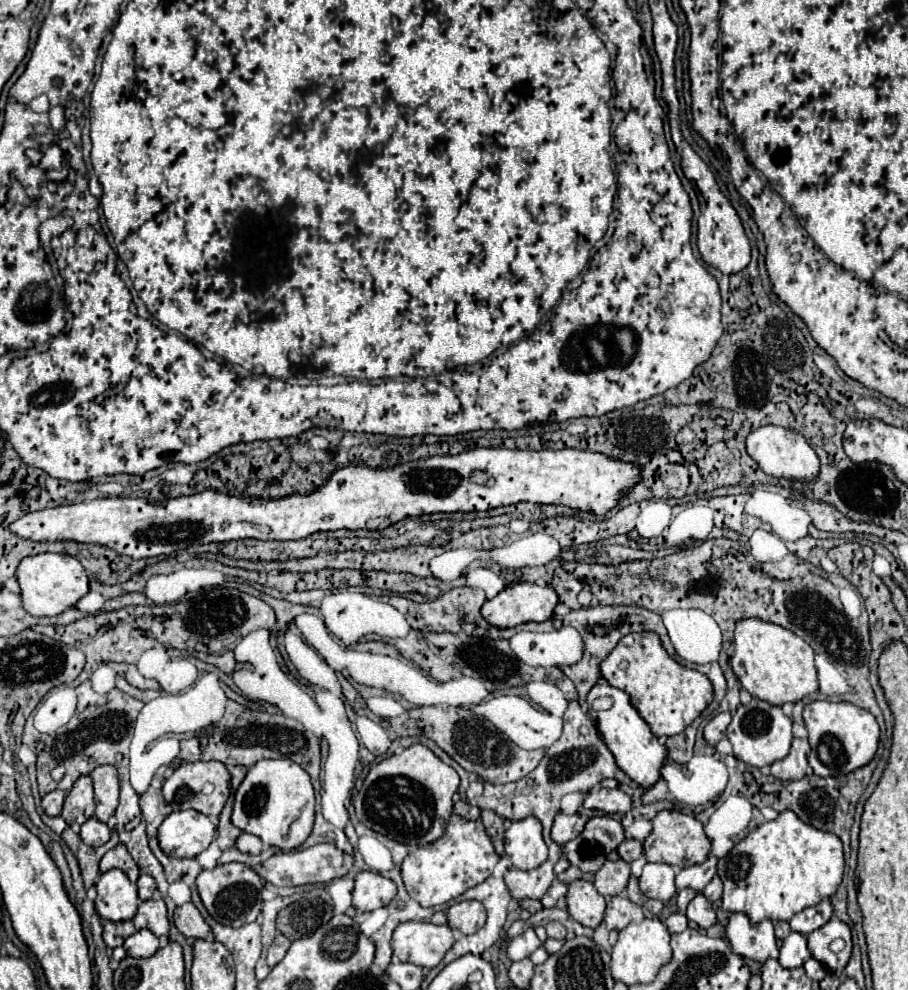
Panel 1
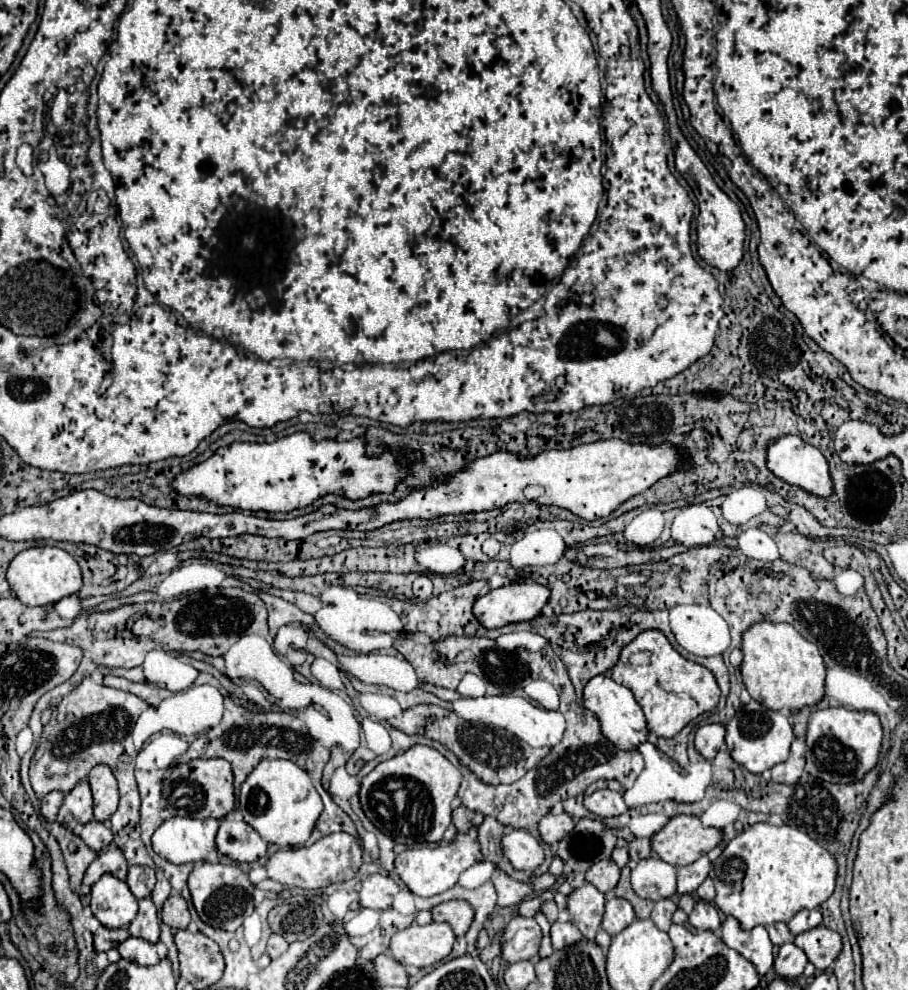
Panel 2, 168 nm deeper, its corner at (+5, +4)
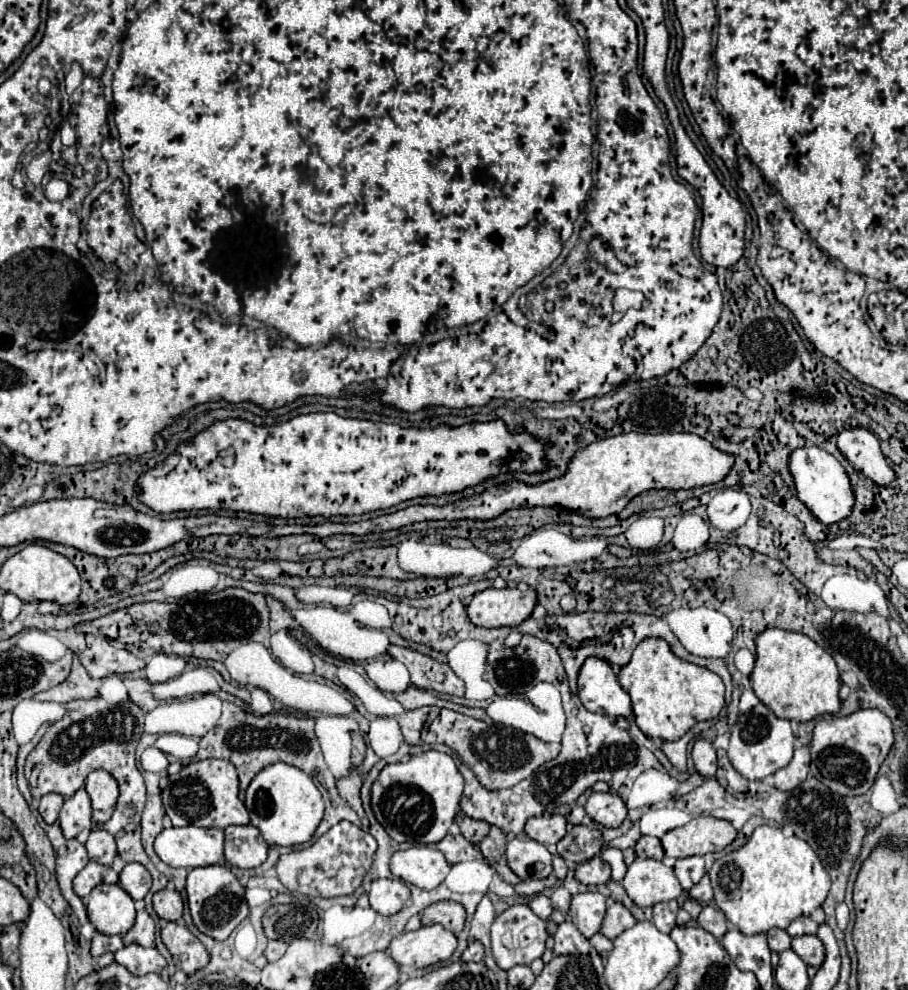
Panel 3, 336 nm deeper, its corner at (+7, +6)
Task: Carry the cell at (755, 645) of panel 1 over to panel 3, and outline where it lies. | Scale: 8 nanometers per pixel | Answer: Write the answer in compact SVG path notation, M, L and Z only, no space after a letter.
M781 628L765 630L757 636L757 660L751 684L757 698L779 718L809 722L817 716L837 714L841 708L841 678L835 660L809 636Z

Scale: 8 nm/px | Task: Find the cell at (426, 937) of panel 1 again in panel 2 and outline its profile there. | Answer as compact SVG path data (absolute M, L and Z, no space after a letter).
M413 922L405 930L399 930L391 938L389 952L403 966L431 966L443 960L455 942L455 934L451 926L431 922L427 926L419 926Z

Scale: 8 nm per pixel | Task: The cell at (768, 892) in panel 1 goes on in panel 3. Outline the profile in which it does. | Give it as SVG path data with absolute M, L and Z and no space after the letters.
M759 826L743 848L715 860L709 876L711 876L711 886L715 890L715 904L719 906L719 910L723 910L727 920L747 936L761 932L765 934L771 928L785 930L795 918L811 916L813 910L817 910L825 902L827 892L831 888L829 874L825 872L813 848L805 840L797 836L785 836L779 828L771 828L771 826Z

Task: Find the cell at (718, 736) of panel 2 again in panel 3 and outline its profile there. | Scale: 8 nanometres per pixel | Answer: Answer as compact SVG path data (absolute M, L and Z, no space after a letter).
M697 740L695 746L693 746L693 762L695 762L695 768L697 772L703 776L703 778L711 778L717 770L717 754L715 754L715 748L711 742L707 740Z

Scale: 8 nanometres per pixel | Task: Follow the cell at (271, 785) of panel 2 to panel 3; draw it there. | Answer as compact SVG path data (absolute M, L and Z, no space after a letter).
M275 762L263 768L251 780L245 792L245 806L249 808L251 824L259 828L269 846L297 846L309 842L325 810L321 792L317 790L313 778L285 762Z

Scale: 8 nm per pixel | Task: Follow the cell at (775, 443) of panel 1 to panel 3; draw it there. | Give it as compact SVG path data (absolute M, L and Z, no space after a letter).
M817 446L801 448L791 454L789 468L795 478L797 496L811 510L815 520L819 520L821 524L835 524L845 520L851 514L855 504L855 494L853 494L847 470L841 466L841 462L835 456L831 456L829 452Z

